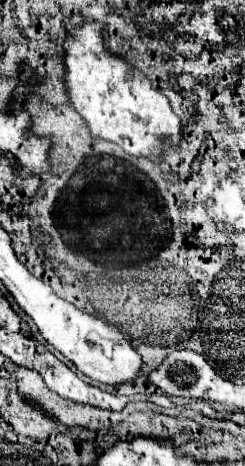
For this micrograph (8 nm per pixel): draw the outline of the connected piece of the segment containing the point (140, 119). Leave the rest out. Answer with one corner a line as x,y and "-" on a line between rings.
85,22
75,30
67,24
67,30
69,30
69,36
65,40
65,66
67,66
65,82
67,82
71,102
75,110
87,120
91,134
119,144
127,154
149,156
149,158
157,158
161,154
161,146
159,146
161,138
167,138
171,144
179,144
181,122
179,122
179,116
173,114
169,100
163,94
159,94
159,90
153,90
151,82
147,82
143,74
139,74
137,70
131,70
121,58
107,52
101,38
103,24

